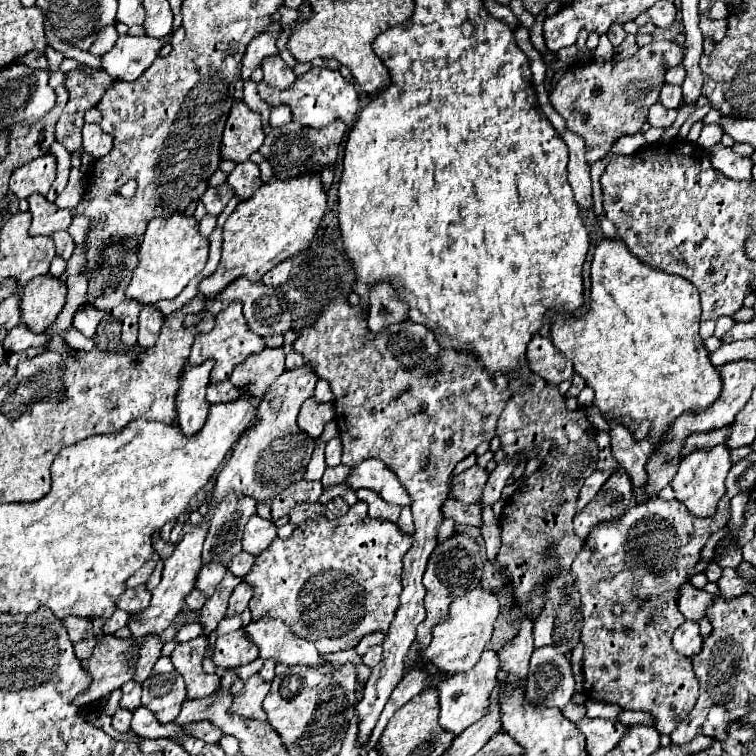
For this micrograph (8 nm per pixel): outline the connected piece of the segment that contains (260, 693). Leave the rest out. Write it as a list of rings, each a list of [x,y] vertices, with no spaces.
[[[259,673],[249,677],[245,687],[241,689],[241,693],[235,695],[235,701],[231,705],[231,713],[239,713],[247,719],[259,719],[259,721],[265,721],[267,715],[261,707],[265,695],[269,691],[269,681],[265,681]]]

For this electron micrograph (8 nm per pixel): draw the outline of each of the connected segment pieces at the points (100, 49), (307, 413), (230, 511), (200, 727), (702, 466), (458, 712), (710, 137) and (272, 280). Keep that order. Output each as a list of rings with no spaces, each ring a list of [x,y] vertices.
[[[107,25],[107,27],[103,27],[103,29],[99,31],[95,43],[91,45],[89,53],[93,53],[93,55],[103,55],[103,53],[107,53],[107,51],[115,45],[117,37],[119,37],[119,35],[117,35],[115,25]]]
[[[309,397],[299,413],[299,427],[309,433],[313,439],[317,439],[323,433],[325,423],[329,423],[335,417],[333,403],[319,403],[315,397]]]
[[[235,493],[219,503],[203,545],[203,563],[221,561],[227,565],[241,551],[243,529],[249,517],[255,515],[255,505],[251,497],[235,497]]]
[[[195,721],[191,725],[185,725],[185,733],[187,735],[193,735],[205,743],[217,743],[219,737],[221,737],[221,729],[211,725],[211,721]]]
[[[715,445],[715,449],[709,449],[707,453],[697,449],[695,453],[685,455],[683,463],[679,465],[679,471],[675,475],[675,481],[671,483],[671,487],[675,491],[675,499],[681,501],[697,517],[715,515],[717,503],[725,493],[725,477],[729,473],[729,469],[731,469],[729,449],[723,445]]]
[[[485,651],[473,669],[469,669],[465,673],[457,673],[447,679],[437,679],[437,677],[433,679],[437,693],[439,693],[439,703],[441,703],[439,725],[445,731],[449,731],[457,737],[457,733],[463,733],[469,725],[473,725],[475,721],[479,721],[487,713],[491,689],[495,689],[495,685],[497,685],[497,671],[499,671],[497,653]]]
[[[713,123],[713,125],[705,125],[697,143],[699,143],[701,147],[709,149],[709,147],[713,147],[715,143],[721,141],[721,135],[723,135],[723,129],[721,129],[717,123]]]
[[[291,259],[283,261],[283,265],[277,265],[275,269],[271,269],[269,273],[265,273],[265,277],[261,279],[265,285],[271,285],[271,287],[279,287],[283,285],[287,279],[289,279],[289,273],[291,273]]]

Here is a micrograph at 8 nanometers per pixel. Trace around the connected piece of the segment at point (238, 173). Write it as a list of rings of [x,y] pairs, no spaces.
[[[253,161],[237,163],[237,167],[227,175],[227,183],[235,189],[237,197],[249,199],[261,185],[259,167]]]

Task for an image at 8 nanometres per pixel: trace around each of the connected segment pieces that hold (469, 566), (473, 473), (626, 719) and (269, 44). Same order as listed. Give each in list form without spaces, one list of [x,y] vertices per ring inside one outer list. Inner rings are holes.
[[[455,533],[455,537],[449,537],[447,541],[443,541],[443,543],[439,543],[435,547],[435,551],[429,557],[427,571],[425,571],[425,577],[423,577],[423,585],[427,589],[427,595],[425,595],[427,617],[417,627],[417,645],[419,645],[419,651],[429,645],[429,641],[431,641],[431,629],[435,627],[435,623],[439,623],[441,619],[447,617],[451,601],[457,599],[459,595],[469,593],[471,589],[479,587],[481,585],[481,575],[483,575],[483,557],[481,557],[481,549],[479,549],[477,541],[471,535]]]
[[[471,467],[459,475],[453,477],[453,497],[461,503],[477,503],[481,493],[483,493],[483,485],[487,483],[489,473],[483,467]]]
[[[623,709],[617,717],[623,725],[637,725],[637,723],[643,723],[643,725],[653,725],[653,717],[649,713],[639,713],[639,711],[629,711],[629,709]]]
[[[273,23],[265,33],[257,35],[257,37],[251,41],[251,45],[247,47],[247,53],[245,53],[245,57],[243,57],[243,65],[241,65],[241,79],[243,79],[243,81],[247,81],[247,79],[251,77],[253,69],[259,67],[265,57],[279,55],[277,45],[275,45],[279,33],[281,33],[281,23]]]

